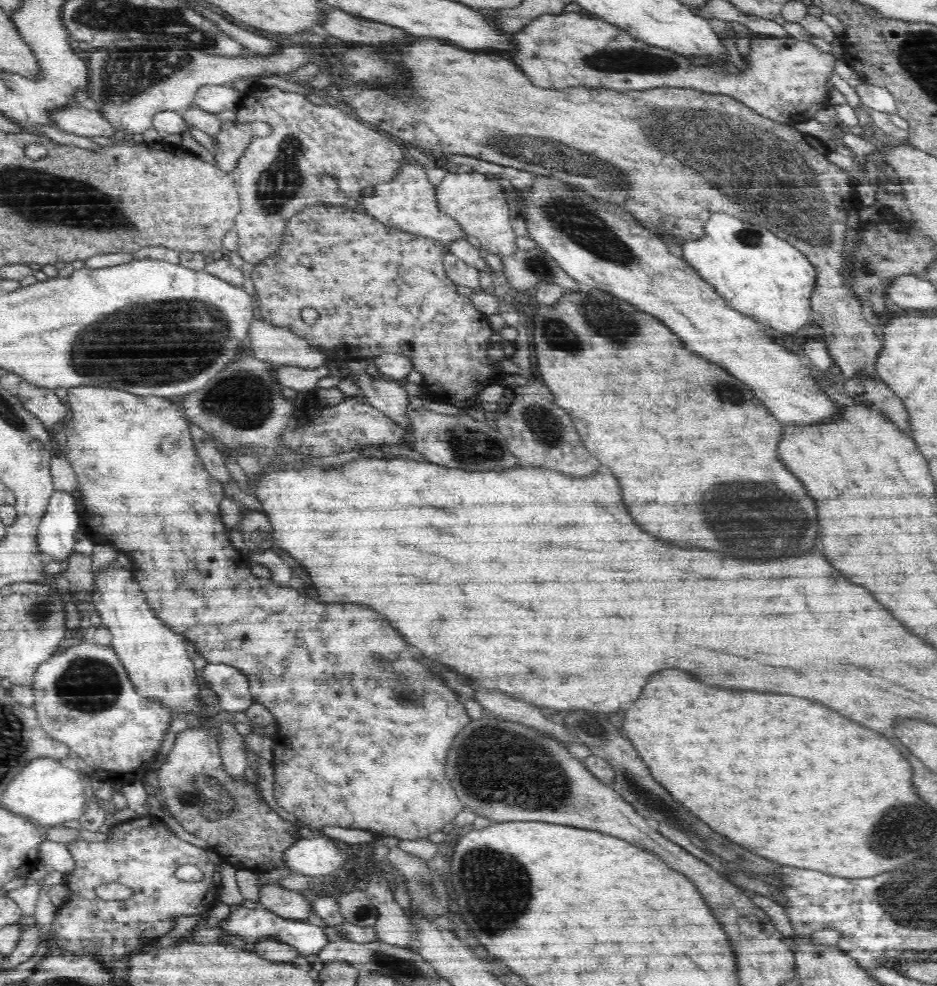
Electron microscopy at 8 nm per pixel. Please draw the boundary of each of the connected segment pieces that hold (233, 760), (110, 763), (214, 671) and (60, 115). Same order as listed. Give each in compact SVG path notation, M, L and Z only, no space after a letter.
M223 721L220 723L220 734L222 742L220 742L219 751L224 769L232 777L243 779L248 764L246 763L246 746L242 735L236 731L232 723Z
M92 640L68 647L59 654L53 653L43 660L33 674L31 686L32 707L38 712L38 723L44 733L69 746L70 750L79 754L81 764L103 780L119 781L121 776L128 776L128 783L132 783L142 778L140 772L148 772L148 765L172 723L170 709L156 702L156 699L144 698L136 693L116 651L111 646L102 646Z
M208 663L203 668L203 676L210 683L219 708L241 713L254 702L248 677L241 670L227 664Z
M86 105L63 108L54 112L54 120L59 130L78 134L80 136L107 136L116 132L112 122L108 122L103 113Z

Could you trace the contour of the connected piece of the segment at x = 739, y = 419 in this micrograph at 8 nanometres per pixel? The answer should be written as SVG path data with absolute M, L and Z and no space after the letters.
M585 287L578 292L568 291L568 294L559 300L554 308L540 306L534 315L536 315L534 318L535 356L538 358L538 368L544 384L554 394L555 403L560 408L572 410L570 416L584 420L588 424L594 424L594 430L580 430L580 434L584 436L581 440L582 444L620 480L624 504L628 506L628 512L636 521L635 523L642 526L643 531L660 540L672 541L672 544L692 544L692 548L706 548L706 544L710 544L710 548L716 552L724 552L728 556L748 556L748 560L772 560L772 556L788 556L788 552L808 552L808 548L816 546L818 530L820 530L818 516L816 516L816 502L808 496L808 492L804 492L804 486L800 484L800 480L796 480L796 476L792 476L788 472L788 467L779 456L776 456L776 444L780 442L782 424L766 410L761 400L756 400L752 396L753 392L750 392L746 384L730 376L720 366L686 350L680 338L672 334L672 330L655 316L640 312L629 302L617 299L612 293L604 292L599 288Z

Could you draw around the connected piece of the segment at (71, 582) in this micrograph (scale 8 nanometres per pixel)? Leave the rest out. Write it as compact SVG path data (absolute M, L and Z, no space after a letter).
M72 553L66 560L66 567L62 572L65 587L75 592L93 592L94 573L92 572L92 558L86 553Z

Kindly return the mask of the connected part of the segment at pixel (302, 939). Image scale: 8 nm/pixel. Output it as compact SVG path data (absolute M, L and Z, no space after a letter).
M259 905L256 909L248 909L246 907L236 909L229 914L226 920L220 923L220 926L224 928L224 934L226 934L226 936L232 936L232 938L238 936L240 944L257 944L262 940L272 939L296 948L299 954L304 956L307 954L317 954L322 948L327 947L333 938L326 928L309 924L308 920L303 921L282 918Z

